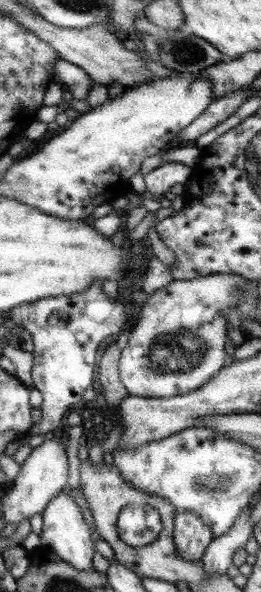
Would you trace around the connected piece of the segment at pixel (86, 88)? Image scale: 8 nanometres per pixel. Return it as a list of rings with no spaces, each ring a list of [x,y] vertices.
[[[64,59],[55,61],[51,81],[64,86],[67,85],[77,100],[84,100],[94,83],[86,71]]]

